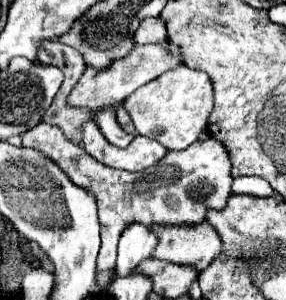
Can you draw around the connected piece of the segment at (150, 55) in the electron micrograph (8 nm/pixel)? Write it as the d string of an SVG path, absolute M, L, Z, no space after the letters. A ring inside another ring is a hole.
M170 41L156 43L156 45L134 45L134 49L128 57L114 61L104 71L96 71L96 69L88 67L84 71L84 75L80 77L80 81L74 85L74 89L70 91L68 105L70 107L80 107L80 109L90 109L90 111L96 111L96 109L108 107L108 105L120 105L138 87L142 87L148 81L160 77L164 71L178 67L180 63L182 63L182 59L180 59L178 47L172 45Z

